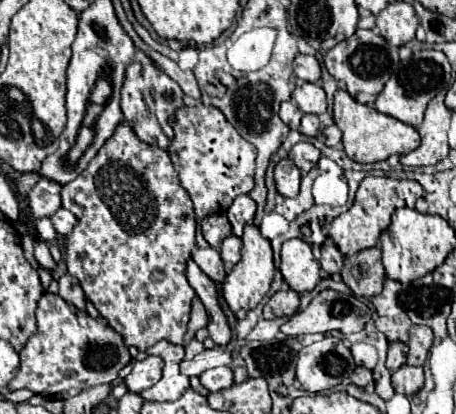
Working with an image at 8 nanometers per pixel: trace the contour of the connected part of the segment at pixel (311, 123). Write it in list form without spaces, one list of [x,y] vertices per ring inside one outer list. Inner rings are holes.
[[[302,115],[302,123],[300,123],[300,127],[298,127],[298,131],[300,133],[304,133],[304,135],[310,135],[310,137],[316,137],[316,135],[320,135],[320,121],[318,121],[318,117],[316,115]]]

